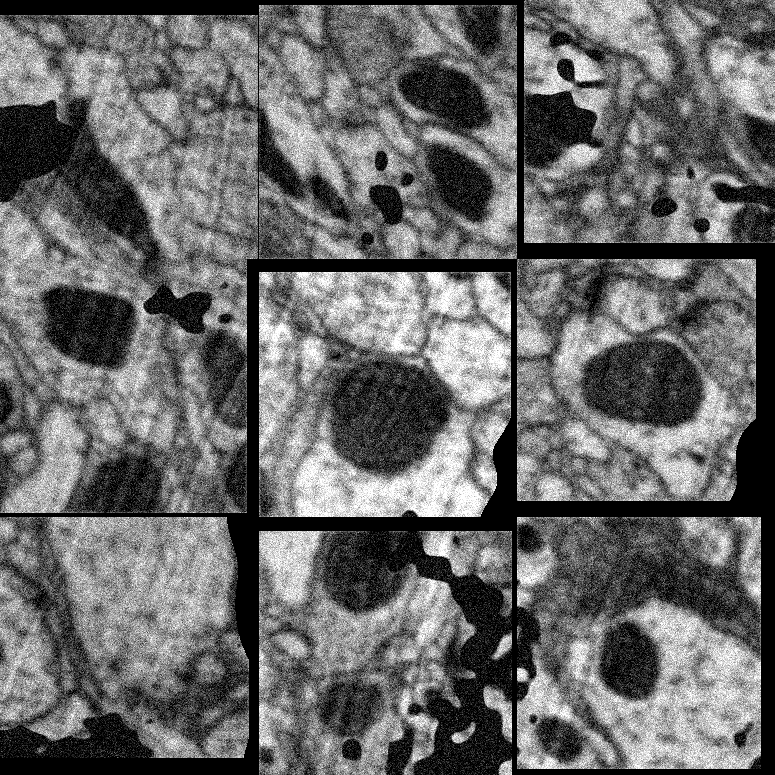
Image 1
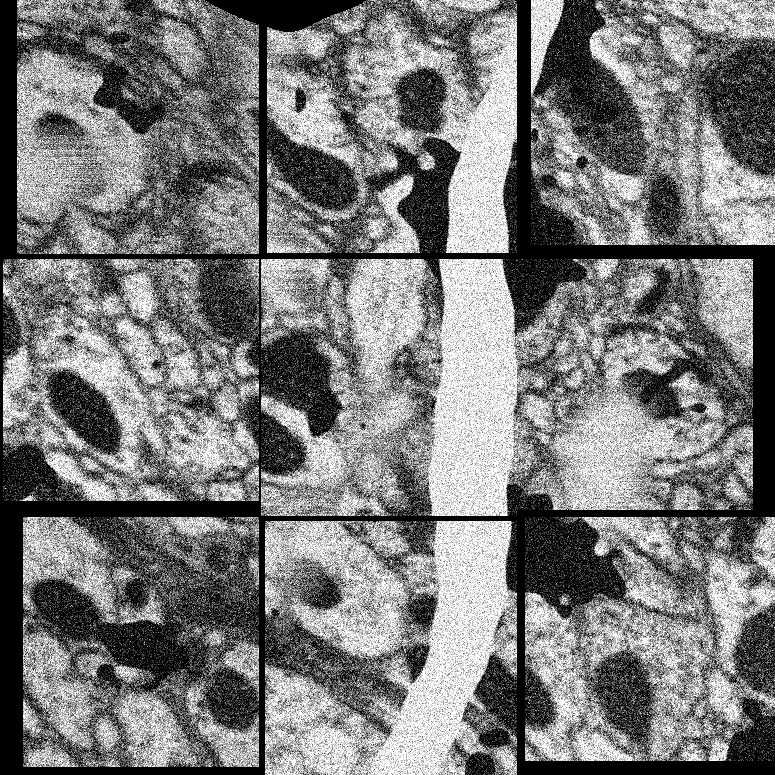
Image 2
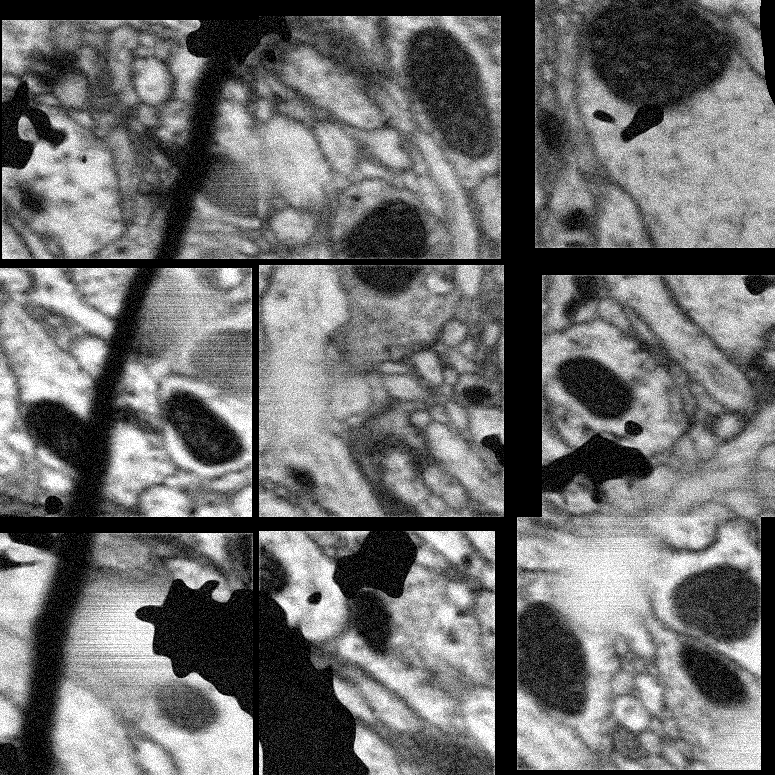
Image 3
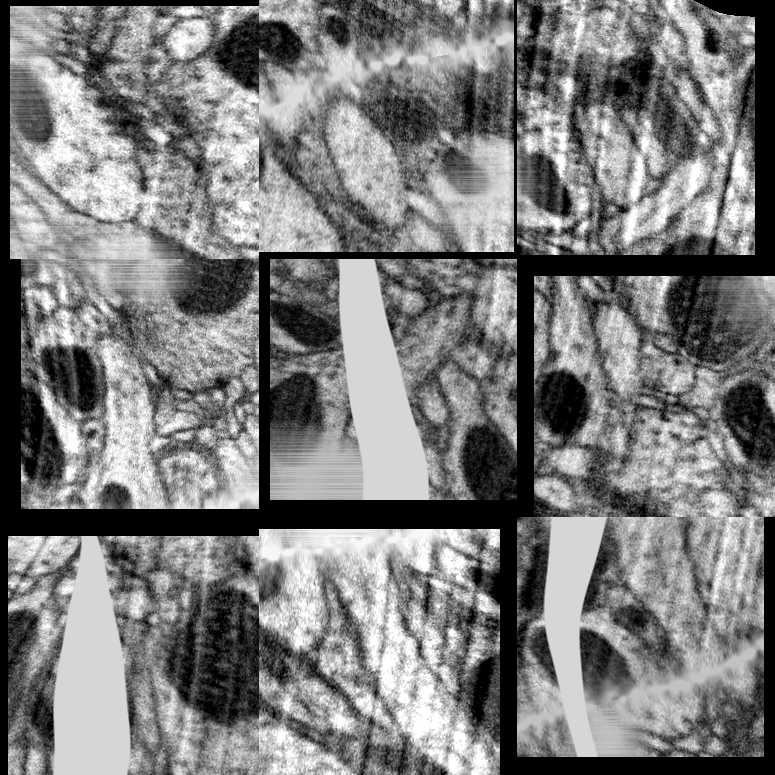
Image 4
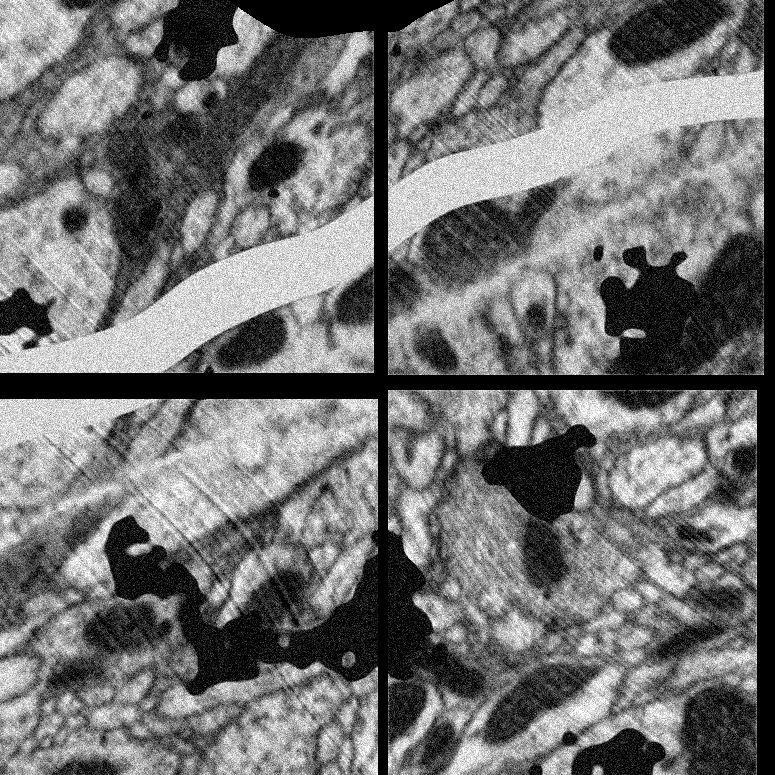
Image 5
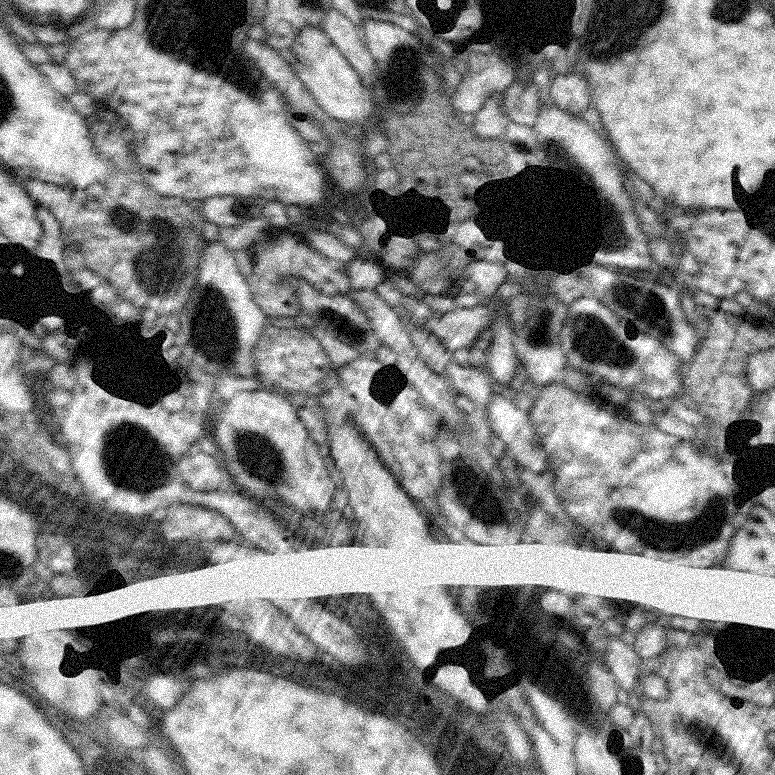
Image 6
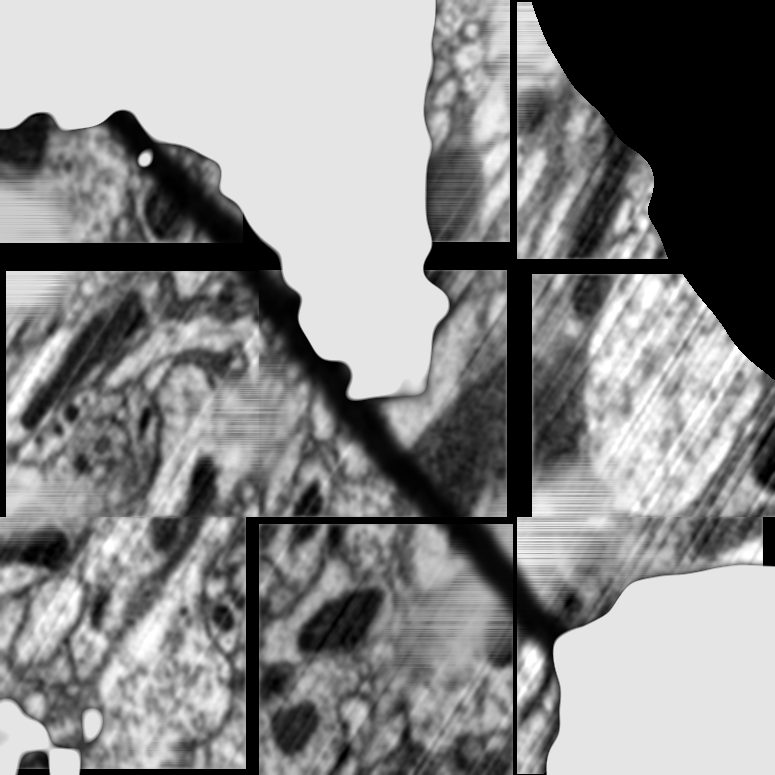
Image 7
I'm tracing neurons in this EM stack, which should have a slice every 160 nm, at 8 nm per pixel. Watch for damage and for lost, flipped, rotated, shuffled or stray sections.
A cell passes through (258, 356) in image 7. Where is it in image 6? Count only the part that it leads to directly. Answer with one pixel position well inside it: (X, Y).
(461, 328)

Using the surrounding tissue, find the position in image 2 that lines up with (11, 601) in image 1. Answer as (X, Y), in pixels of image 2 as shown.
(667, 359)

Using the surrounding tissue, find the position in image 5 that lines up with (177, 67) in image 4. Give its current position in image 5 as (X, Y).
(729, 203)

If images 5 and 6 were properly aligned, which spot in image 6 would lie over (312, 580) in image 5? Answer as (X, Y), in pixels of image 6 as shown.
(471, 469)

